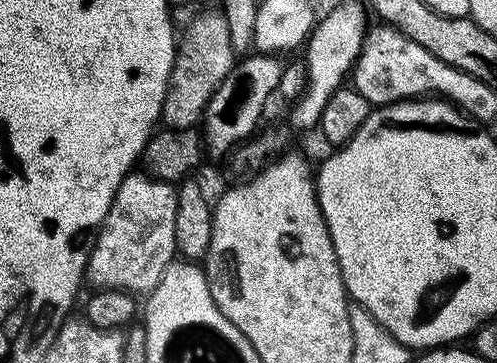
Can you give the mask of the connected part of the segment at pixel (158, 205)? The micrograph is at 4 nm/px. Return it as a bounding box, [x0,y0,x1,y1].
[85,172,178,296]

